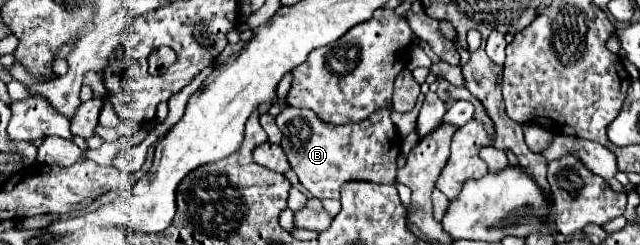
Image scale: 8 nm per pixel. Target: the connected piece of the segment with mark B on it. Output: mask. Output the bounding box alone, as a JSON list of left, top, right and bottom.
[276,104,402,198]

